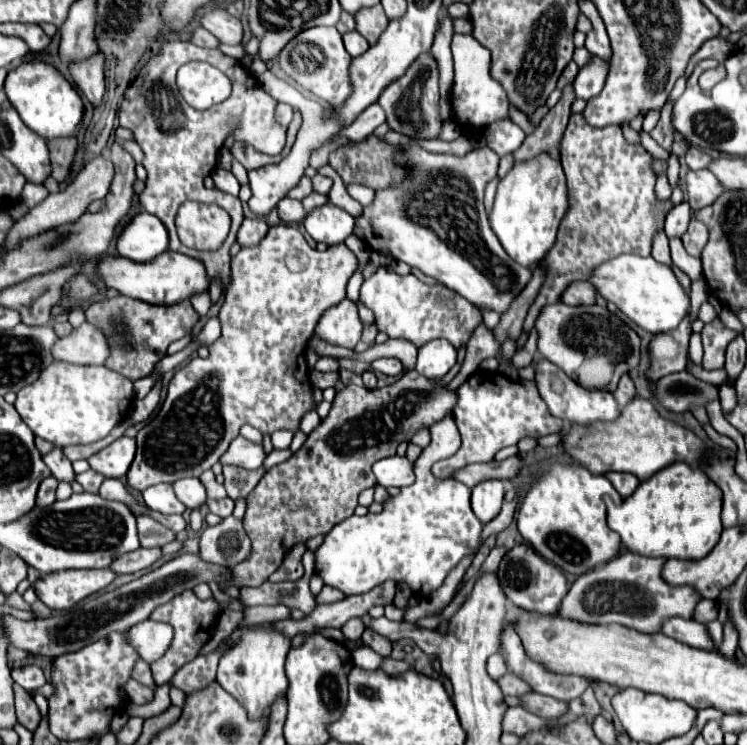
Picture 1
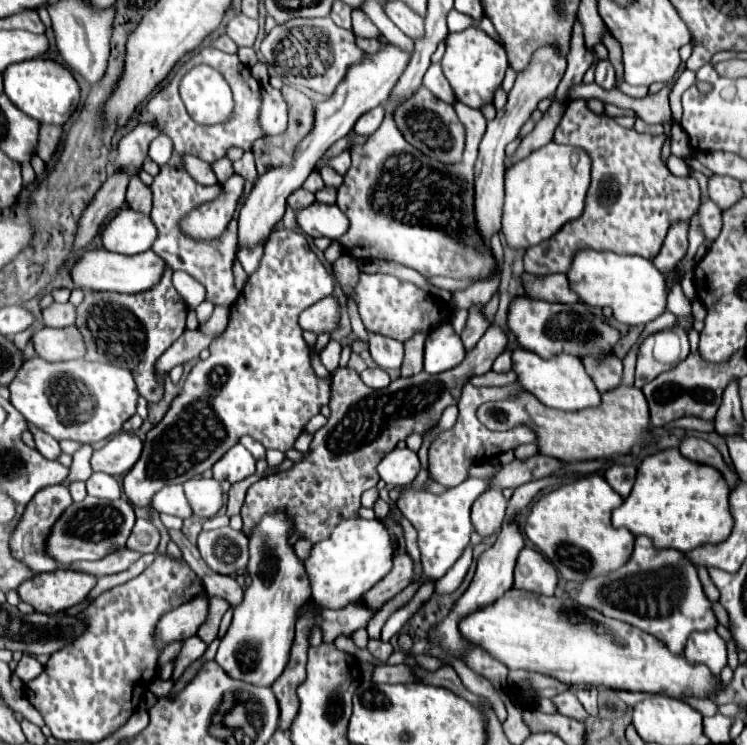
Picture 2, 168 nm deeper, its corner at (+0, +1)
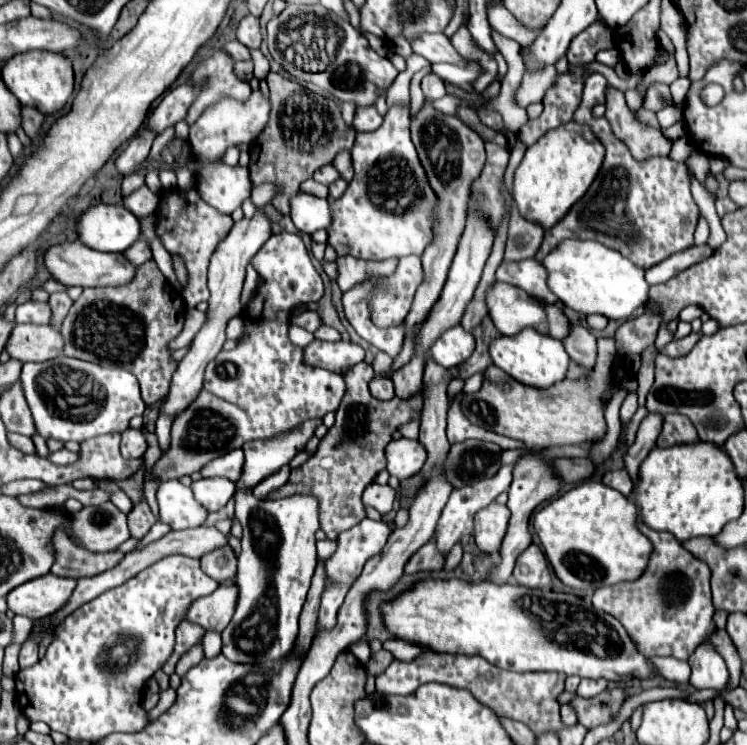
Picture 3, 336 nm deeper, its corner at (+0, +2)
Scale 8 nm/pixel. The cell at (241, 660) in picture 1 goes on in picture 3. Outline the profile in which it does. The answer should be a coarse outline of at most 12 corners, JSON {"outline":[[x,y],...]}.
{"outline":[[237,493],[235,663],[281,659],[317,565],[319,501]]}

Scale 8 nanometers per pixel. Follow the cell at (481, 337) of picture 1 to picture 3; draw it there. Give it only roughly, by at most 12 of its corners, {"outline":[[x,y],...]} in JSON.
{"outline":[[535,259],[505,261],[497,279],[555,303],[547,271]]}

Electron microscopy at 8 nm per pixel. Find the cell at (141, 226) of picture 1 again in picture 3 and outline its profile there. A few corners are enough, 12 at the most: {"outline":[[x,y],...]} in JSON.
{"outline":[[93,205],[77,219],[79,241],[125,251],[139,237],[123,205]]}

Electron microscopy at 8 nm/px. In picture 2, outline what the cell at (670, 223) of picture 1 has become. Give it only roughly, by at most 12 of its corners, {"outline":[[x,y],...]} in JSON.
{"outline":[[689,220],[671,224],[653,264],[667,274],[687,252]]}

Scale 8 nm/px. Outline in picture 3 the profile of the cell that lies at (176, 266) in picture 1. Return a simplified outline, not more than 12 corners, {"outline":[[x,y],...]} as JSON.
{"outline":[[81,241],[43,255],[65,287],[123,285],[135,267],[123,255]]}

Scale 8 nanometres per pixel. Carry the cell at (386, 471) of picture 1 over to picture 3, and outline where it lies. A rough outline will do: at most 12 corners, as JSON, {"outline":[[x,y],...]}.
{"outline":[[393,439],[387,471],[407,479],[421,471],[427,451],[421,441]]}

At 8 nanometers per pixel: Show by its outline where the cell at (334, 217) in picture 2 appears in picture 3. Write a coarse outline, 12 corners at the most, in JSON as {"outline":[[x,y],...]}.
{"outline":[[297,191],[291,219],[301,233],[331,225],[325,199]]}

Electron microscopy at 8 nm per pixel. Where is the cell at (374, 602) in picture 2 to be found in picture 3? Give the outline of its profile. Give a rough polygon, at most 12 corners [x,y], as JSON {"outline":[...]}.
{"outline":[[431,537],[405,565],[405,573],[439,571],[445,565]]}

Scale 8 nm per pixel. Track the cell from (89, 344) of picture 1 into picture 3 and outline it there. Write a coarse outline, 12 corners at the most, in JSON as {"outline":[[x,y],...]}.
{"outline":[[15,325],[5,351],[21,363],[61,355],[51,325]]}

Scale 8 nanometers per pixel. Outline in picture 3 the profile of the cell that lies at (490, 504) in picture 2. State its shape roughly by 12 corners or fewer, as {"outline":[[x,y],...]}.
{"outline":[[491,503],[475,515],[475,541],[499,553],[507,533],[507,505]]}

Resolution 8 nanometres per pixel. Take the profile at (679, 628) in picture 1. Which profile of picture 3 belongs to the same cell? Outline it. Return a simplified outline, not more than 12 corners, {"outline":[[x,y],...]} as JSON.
{"outline":[[703,643],[689,657],[695,689],[725,689],[729,671]]}

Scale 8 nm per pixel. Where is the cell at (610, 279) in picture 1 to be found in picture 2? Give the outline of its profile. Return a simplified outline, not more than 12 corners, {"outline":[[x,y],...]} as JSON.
{"outline":[[577,252],[581,302],[645,326],[667,312],[667,278],[647,258]]}

